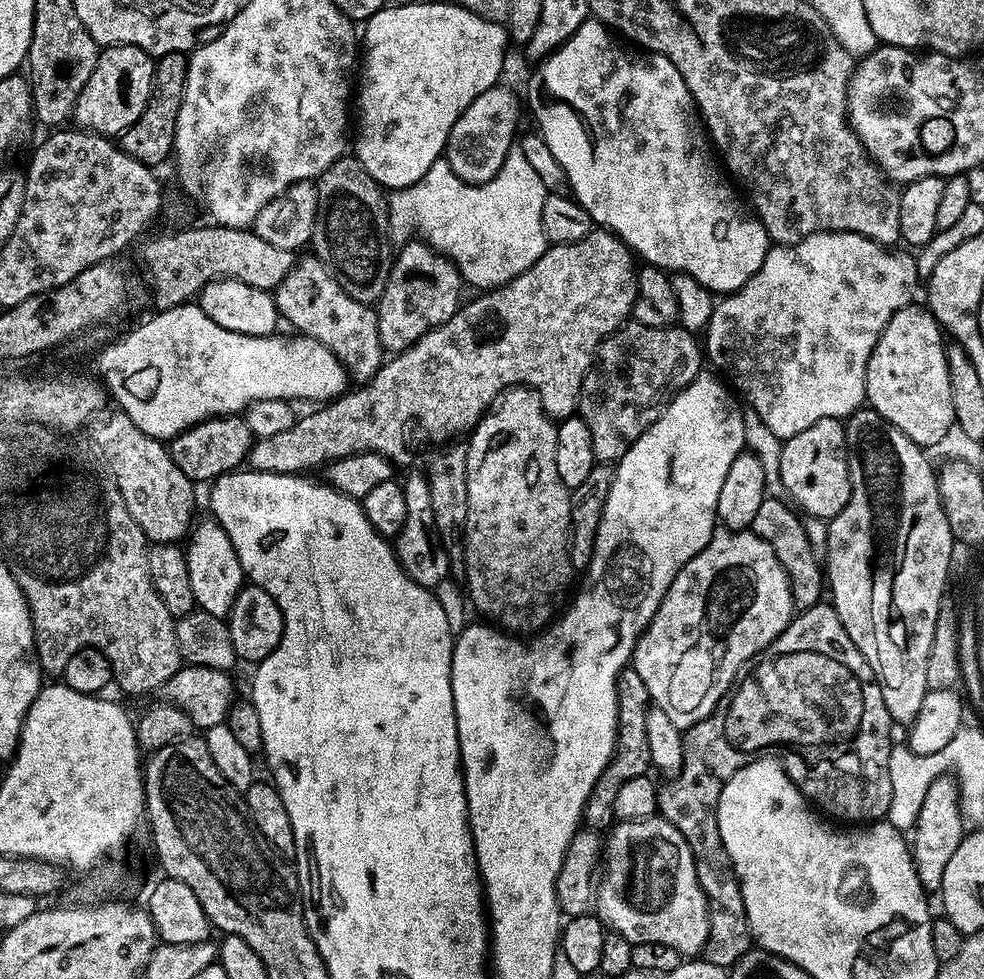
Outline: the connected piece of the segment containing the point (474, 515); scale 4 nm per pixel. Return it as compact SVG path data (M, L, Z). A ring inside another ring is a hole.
M513 386L504 389L497 396L496 403L481 416L480 421L476 423L476 427L471 429L468 438L468 453L464 456L464 476L462 472L463 579L465 581L468 580L468 588L466 584L467 599L470 601L471 607L473 604L482 615L489 616L489 618L484 618L491 621L493 625L499 626L501 629L507 630L512 634L535 633L537 630L543 629L557 615L556 603L563 598L564 591L567 590L568 583L571 582L572 575L574 575L574 569L568 557L568 538L572 531L572 497L570 495L570 489L562 482L562 478L558 478L558 465L554 462L556 424L554 423L553 417L549 416L548 412L542 406L540 396L533 388Z

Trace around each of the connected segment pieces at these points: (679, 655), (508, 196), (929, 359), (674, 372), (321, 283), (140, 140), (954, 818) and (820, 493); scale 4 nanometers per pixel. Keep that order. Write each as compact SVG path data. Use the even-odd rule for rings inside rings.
M716 530L712 541L678 570L654 618L636 640L630 666L642 678L649 701L661 708L676 728L687 730L705 723L707 716L720 708L720 699L729 695L745 665L779 638L793 615L790 582L772 547L751 530Z
M513 144L503 160L498 174L482 184L470 184L459 179L441 158L410 187L393 189L387 197L389 237L396 244L405 243L410 234L418 233L436 251L443 253L456 265L461 279L476 290L503 287L514 277L520 276L542 256L548 247L542 230L542 205L548 195L542 180L531 169L530 162L518 144Z
M919 303L907 304L882 330L874 350L870 354L870 362L866 370L866 400L882 418L890 421L895 428L902 430L915 444L929 446L936 444L948 431L953 431L956 415L950 390L950 370L946 366L946 336L940 324L933 318L927 307Z
M625 322L616 329L612 335L607 336L600 344L600 348L596 351L596 357L592 360L592 365L588 367L588 373L584 375L582 382L582 390L580 391L580 403L578 405L578 415L586 422L586 426L590 426L590 442L594 442L594 454L597 461L600 462L619 462L626 454L626 450L636 439L639 438L643 432L653 422L664 413L664 408L668 403L675 398L686 385L692 381L696 376L701 375L702 368L700 368L700 356L702 360L702 344L695 340L686 329L681 326L669 326L667 328L655 328L654 326L646 326L645 324L638 324L635 322Z
M301 255L293 263L286 278L274 290L276 310L293 324L297 333L314 338L331 350L335 356L340 352L352 352L356 348L356 300L342 290L342 286L315 255Z
M168 52L155 61L152 69L152 97L148 99L146 110L126 131L118 137L120 149L130 158L149 166L157 166L164 159L171 157L176 142L176 123L178 110L184 97L184 79L188 73L188 56L182 52Z
M945 774L932 781L922 801L921 812L916 818L914 835L916 844L911 845L912 865L916 868L918 882L925 893L939 893L942 874L946 874L946 865L954 850L964 841L966 829L959 810L959 786L951 775Z
M822 418L814 426L806 426L802 434L783 441L780 449L780 487L789 492L791 503L809 517L829 521L838 515L852 493L848 473L848 447L844 424L834 418Z

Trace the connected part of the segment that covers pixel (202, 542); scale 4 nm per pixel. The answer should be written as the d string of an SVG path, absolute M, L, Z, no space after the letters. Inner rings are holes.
M208 518L205 524L200 524L197 528L195 525L186 540L186 557L188 560L188 573L190 574L190 590L194 590L196 608L206 614L214 614L221 618L227 617L234 604L234 598L246 583L246 577L244 567L240 565L240 559L226 534L226 530L222 530L222 526L212 518Z

